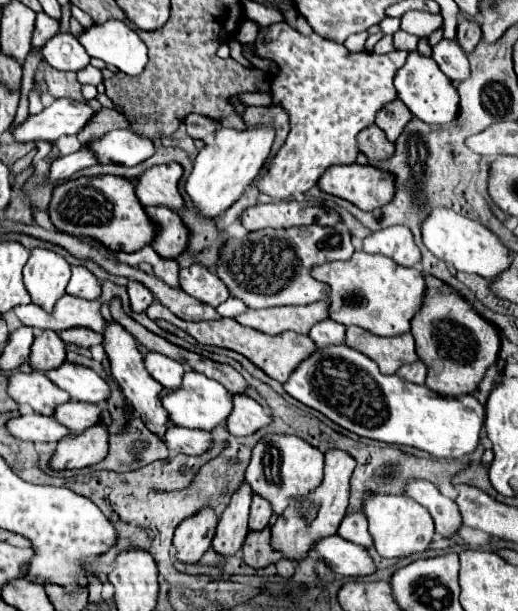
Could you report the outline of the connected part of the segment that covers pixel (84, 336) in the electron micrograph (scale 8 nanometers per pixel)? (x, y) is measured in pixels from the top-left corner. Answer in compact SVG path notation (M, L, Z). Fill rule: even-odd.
M69 329L69 331L61 331L61 339L65 343L73 343L77 347L85 347L85 349L91 349L93 345L101 345L103 343L103 335L97 335L89 329Z

